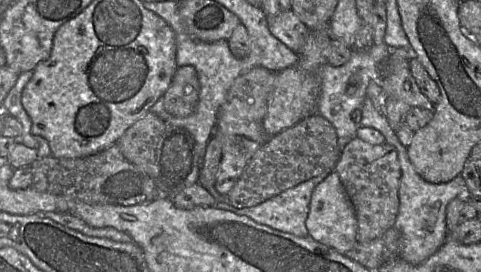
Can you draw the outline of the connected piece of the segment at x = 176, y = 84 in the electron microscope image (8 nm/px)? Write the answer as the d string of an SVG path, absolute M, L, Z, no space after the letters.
M191 65L180 66L162 95L164 108L173 116L187 117L195 111L199 93L200 83L195 68Z

